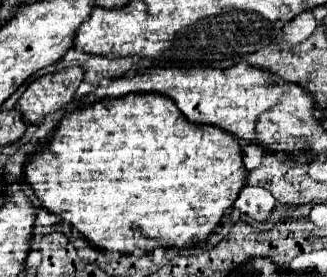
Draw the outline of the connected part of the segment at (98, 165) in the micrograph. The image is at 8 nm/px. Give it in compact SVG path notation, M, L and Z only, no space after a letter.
M128 94L122 98L106 98L100 100L96 104L78 108L74 112L68 112L52 140L48 146L42 146L42 150L38 150L36 154L32 154L26 160L24 166L24 180L26 184L32 188L32 192L42 200L44 208L50 210L52 214L58 214L64 222L72 224L92 246L102 248L102 250L114 250L114 252L126 252L132 254L134 250L142 250L142 252L152 252L154 248L170 248L170 246L178 246L178 248L190 248L190 246L198 246L198 244L206 244L208 236L214 232L214 228L220 224L222 216L234 206L240 190L246 184L246 168L244 168L244 160L240 154L240 140L216 126L204 126L204 124L192 124L184 118L184 114L178 110L178 106L164 94Z

